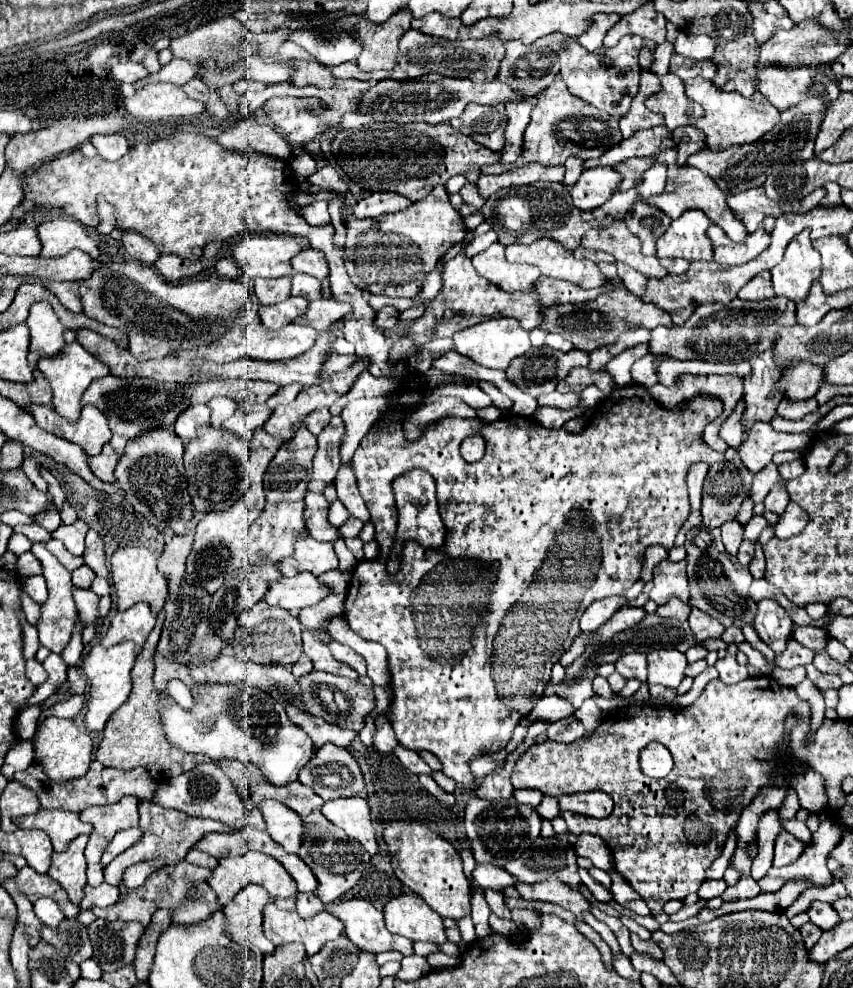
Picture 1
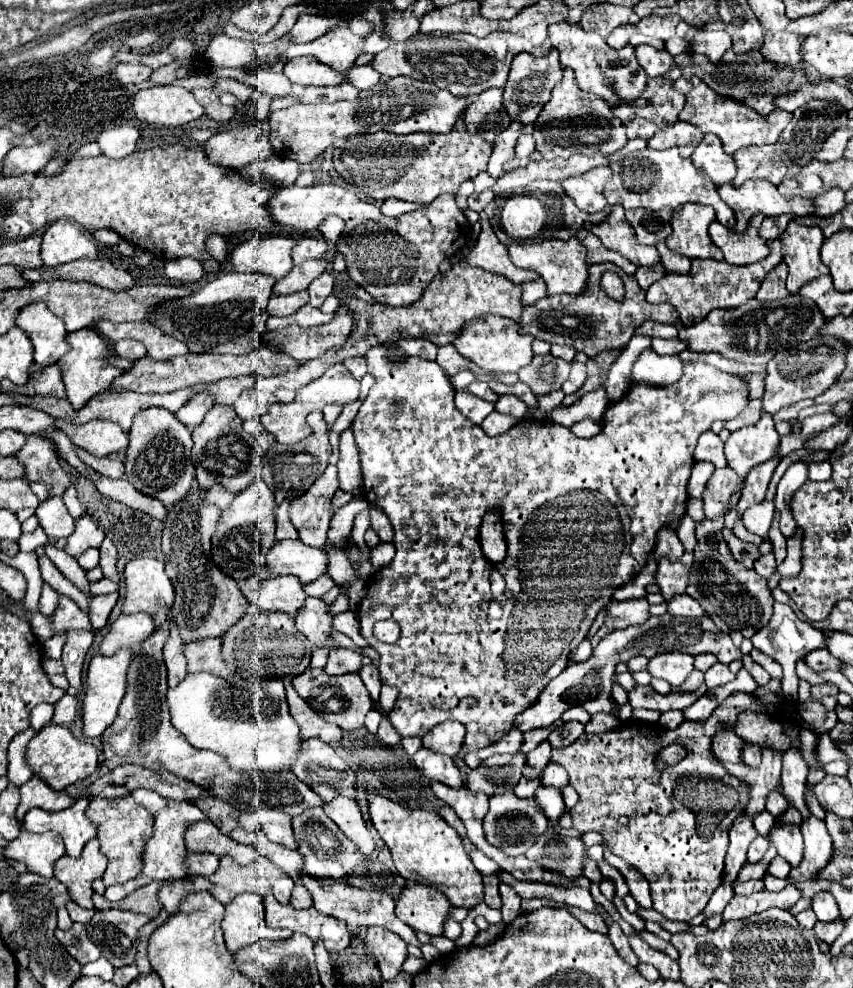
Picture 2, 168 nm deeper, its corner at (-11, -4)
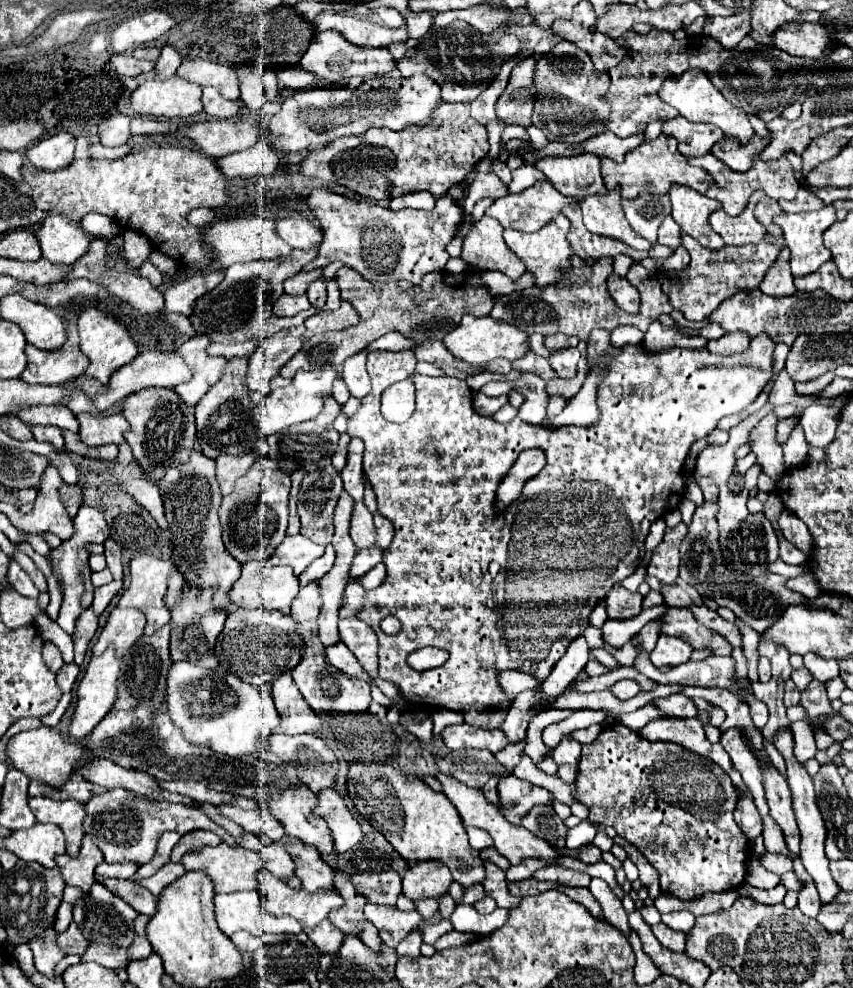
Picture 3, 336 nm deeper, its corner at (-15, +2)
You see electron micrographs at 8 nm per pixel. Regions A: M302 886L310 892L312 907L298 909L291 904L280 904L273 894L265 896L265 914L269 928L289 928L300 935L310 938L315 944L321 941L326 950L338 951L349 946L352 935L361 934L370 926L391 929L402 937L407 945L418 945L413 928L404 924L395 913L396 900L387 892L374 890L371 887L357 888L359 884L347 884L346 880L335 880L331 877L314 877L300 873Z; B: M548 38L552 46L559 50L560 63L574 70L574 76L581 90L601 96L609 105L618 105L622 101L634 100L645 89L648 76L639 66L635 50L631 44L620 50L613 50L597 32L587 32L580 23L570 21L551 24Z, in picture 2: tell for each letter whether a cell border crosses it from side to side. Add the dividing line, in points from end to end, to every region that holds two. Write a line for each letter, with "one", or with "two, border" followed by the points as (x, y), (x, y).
A: two, border (311, 907), (342, 919), (346, 923), (348, 932), (351, 935)
B: one

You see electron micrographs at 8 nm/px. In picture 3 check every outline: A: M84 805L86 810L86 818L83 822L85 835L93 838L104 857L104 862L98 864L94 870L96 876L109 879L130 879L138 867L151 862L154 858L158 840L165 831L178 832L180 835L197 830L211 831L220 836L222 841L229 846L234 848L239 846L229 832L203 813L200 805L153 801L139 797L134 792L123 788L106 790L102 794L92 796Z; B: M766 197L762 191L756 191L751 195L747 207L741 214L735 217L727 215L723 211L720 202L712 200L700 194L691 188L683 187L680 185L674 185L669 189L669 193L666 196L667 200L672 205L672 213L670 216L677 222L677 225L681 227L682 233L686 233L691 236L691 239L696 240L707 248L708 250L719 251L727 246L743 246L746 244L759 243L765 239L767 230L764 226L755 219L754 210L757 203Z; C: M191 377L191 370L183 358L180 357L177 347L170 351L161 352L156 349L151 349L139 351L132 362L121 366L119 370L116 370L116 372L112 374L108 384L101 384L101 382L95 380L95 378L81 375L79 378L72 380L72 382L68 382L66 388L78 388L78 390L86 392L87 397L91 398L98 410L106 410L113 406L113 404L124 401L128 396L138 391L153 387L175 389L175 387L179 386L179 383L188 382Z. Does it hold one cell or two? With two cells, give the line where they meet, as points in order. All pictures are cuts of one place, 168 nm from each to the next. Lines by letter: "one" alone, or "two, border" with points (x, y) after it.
A: two, border (104, 861), (109, 863), (128, 861), (133, 862), (137, 867)
B: two, border (721, 209), (719, 208), (714, 211), (708, 217), (708, 221), (726, 244)
C: one

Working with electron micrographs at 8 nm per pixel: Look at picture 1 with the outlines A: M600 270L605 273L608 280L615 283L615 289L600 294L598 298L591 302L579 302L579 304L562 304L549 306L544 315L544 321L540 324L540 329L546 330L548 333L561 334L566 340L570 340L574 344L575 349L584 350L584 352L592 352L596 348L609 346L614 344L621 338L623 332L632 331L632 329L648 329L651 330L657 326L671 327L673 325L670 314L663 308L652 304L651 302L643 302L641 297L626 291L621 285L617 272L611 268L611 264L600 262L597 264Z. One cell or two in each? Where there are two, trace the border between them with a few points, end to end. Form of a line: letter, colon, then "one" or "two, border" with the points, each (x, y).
A: one

